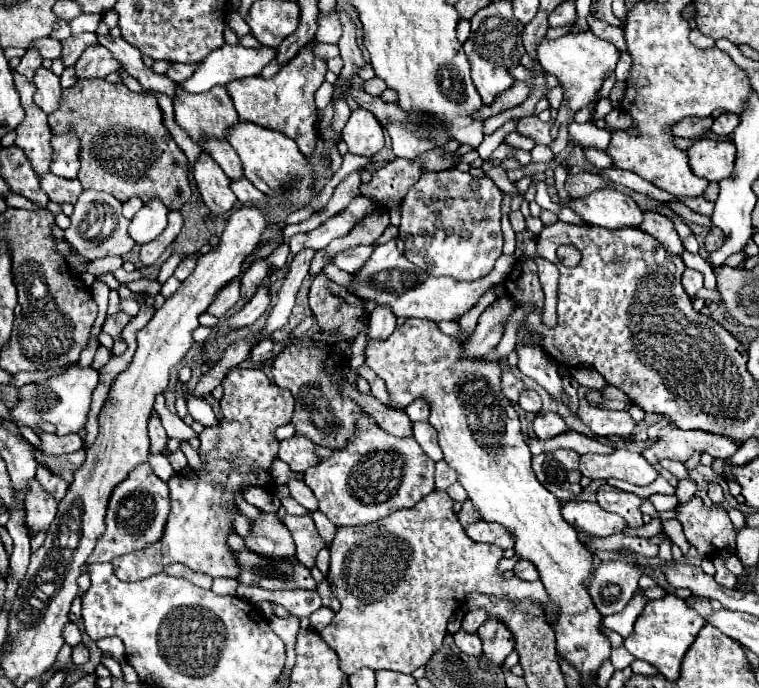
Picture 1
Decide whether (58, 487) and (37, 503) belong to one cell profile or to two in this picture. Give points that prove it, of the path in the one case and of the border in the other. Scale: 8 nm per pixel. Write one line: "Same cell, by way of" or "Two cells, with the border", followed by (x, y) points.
Two cells, with the border (36, 478), (38, 480), (38, 483), (44, 488), (44, 491), (46, 491), (46, 493), (49, 493), (57, 501), (58, 504)

